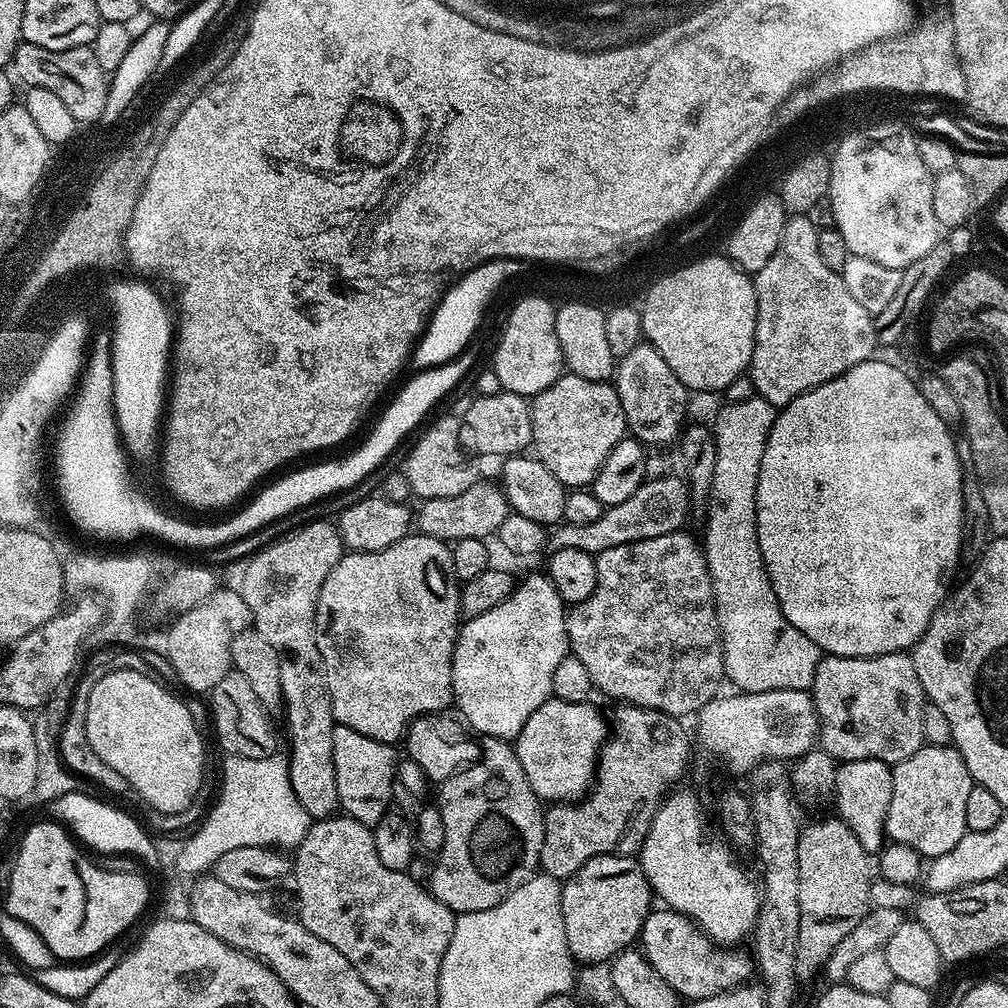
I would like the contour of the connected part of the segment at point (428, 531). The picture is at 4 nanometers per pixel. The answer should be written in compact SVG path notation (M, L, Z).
M477 482L470 490L462 490L462 494L454 494L454 498L434 498L425 500L419 505L414 516L414 524L419 535L438 538L445 542L455 542L462 538L478 538L484 540L488 536L495 537L499 533L502 522L506 522L510 511L508 499L499 483L484 484Z

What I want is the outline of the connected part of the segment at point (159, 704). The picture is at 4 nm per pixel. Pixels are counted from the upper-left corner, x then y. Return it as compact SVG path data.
M119 668L110 674L106 674L106 678L98 680L98 686L94 686L94 691L90 693L86 706L86 738L90 738L90 746L94 746L94 754L98 754L98 758L102 758L102 762L106 762L106 766L118 770L118 774L122 774L125 785L129 789L133 788L148 803L149 809L165 812L166 815L178 814L179 812L187 813L188 807L195 802L196 795L199 794L200 787L204 784L204 740L200 737L203 736L202 729L194 722L188 705L183 699L180 701L174 693L167 692L158 681L151 680L150 677L143 676L144 674L143 671L135 668Z

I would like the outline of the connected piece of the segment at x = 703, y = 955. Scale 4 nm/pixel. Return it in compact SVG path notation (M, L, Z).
M656 906L649 911L646 922L642 922L638 944L650 966L658 970L677 996L688 1002L728 992L749 983L754 976L754 960L747 951L739 952L741 949L736 946L713 944L689 916L674 912L667 906Z

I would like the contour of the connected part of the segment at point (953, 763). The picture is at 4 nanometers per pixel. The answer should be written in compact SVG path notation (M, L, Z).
M925 743L910 758L891 765L891 769L890 810L886 810L884 827L887 839L918 850L922 858L946 854L968 831L966 797L973 782L962 754L955 746Z

